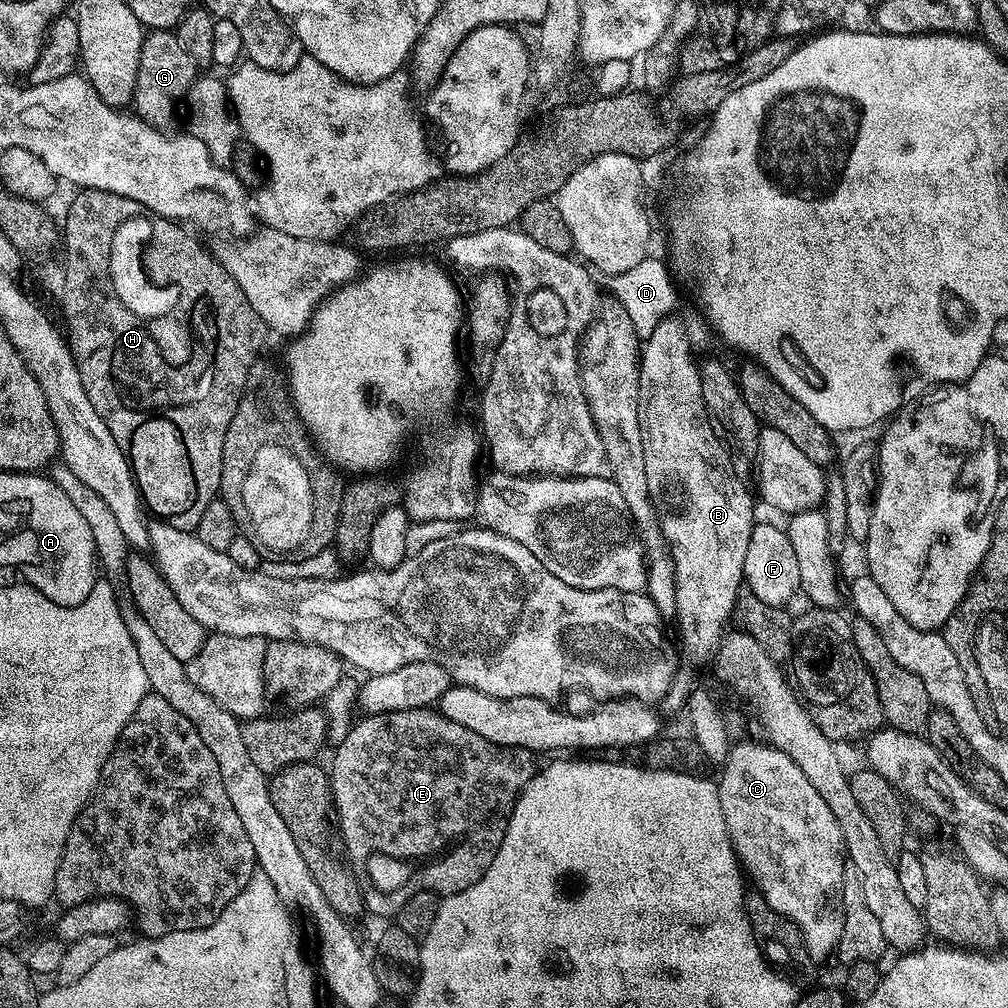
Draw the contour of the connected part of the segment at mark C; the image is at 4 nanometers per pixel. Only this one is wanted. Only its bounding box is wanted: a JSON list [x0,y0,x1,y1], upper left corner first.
[718,742,846,961]

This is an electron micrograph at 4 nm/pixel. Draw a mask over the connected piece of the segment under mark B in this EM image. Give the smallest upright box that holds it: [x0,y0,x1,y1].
[638,314,754,657]

